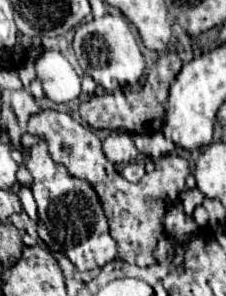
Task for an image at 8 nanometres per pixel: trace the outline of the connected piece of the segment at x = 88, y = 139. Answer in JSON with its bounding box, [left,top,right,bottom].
[27,110,165,266]

